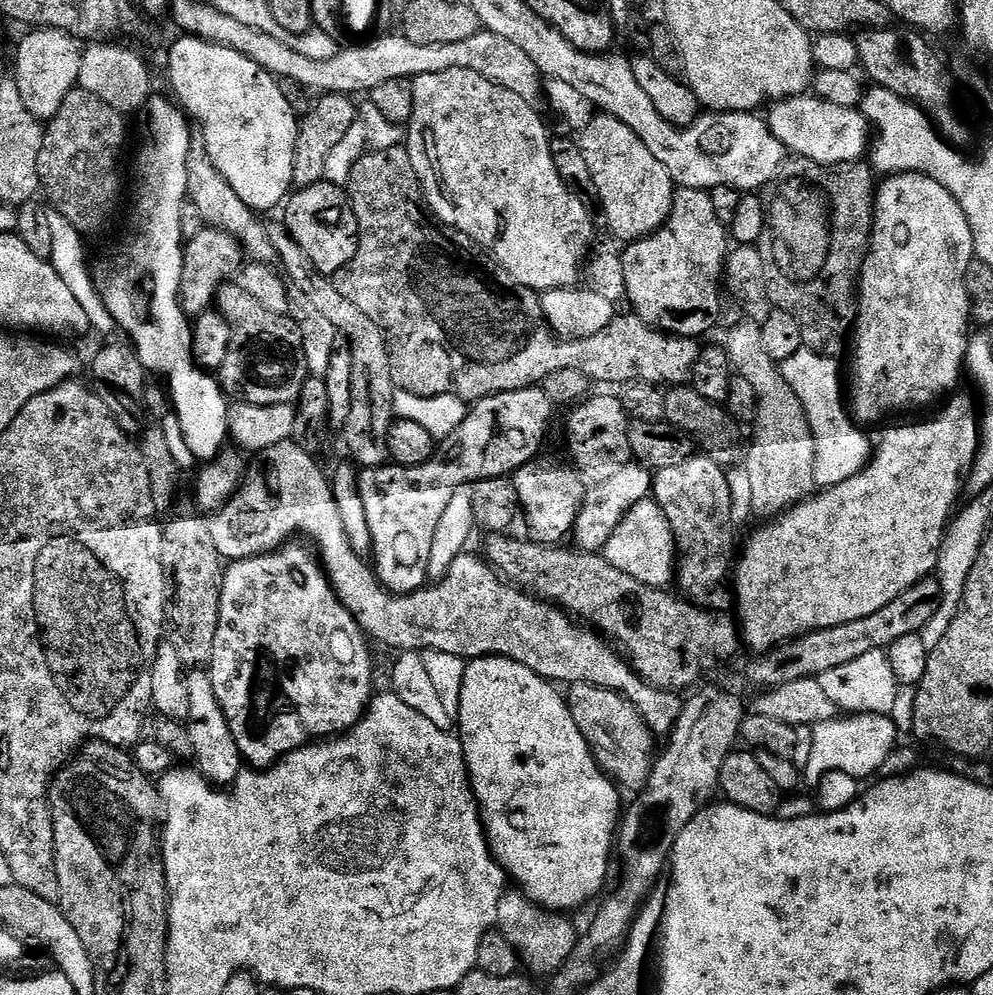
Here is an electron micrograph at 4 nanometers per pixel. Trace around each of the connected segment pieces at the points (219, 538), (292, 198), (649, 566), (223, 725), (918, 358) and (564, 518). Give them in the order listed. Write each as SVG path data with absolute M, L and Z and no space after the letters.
M295 439L278 442L276 446L270 446L259 453L260 465L245 475L243 484L224 503L223 508L211 517L207 525L215 549L224 562L275 552L277 548L282 548L293 538L299 537L296 535L301 532L305 541L313 540L308 542L314 545L323 570L332 581L332 589L336 591L336 597L342 602L342 606L350 610L364 635L377 645L385 644L386 647L396 648L400 652L421 653L427 650L454 654L464 657L465 661L476 660L479 656L510 658L534 670L534 674L538 674L543 680L559 682L564 686L586 682L599 688L622 692L638 710L638 714L642 714L653 734L664 738L671 733L682 707L681 697L676 697L679 695L675 691L645 684L644 679L633 670L631 663L618 654L617 649L605 637L597 634L591 627L581 626L563 608L555 607L548 601L505 582L487 559L479 555L471 556L471 551L466 550L458 558L454 558L450 570L442 579L419 588L417 592L397 594L388 591L376 577L373 565L366 562L365 557L354 554L346 538L342 518L338 514L338 502L334 502L331 479L320 469L316 459L313 453L302 450L302 446Z
M321 182L293 191L283 205L283 212L284 227L319 272L338 273L354 258L360 241L360 227L352 203L348 201L348 193L341 185Z
M655 499L638 502L628 511L626 518L618 522L618 530L610 534L610 542L606 542L602 554L610 566L618 566L622 574L630 574L630 578L638 578L638 582L646 586L667 589L671 580L673 583L674 569L678 564L676 539L666 514L657 506Z
M192 670L187 673L186 683L190 698L190 710L186 723L190 734L190 746L192 747L195 767L213 785L235 785L236 779L242 771L242 757L234 742L234 734L230 734L226 714L222 714L222 706L218 706L218 698L214 698L212 680L207 671Z
M903 172L879 181L876 209L872 215L872 241L860 268L858 311L850 340L850 412L861 425L879 425L884 422L879 420L895 412L924 408L955 389L952 387L966 368L964 355L968 352L970 339L970 305L964 279L975 255L970 222L946 186L920 172Z
M539 456L524 463L514 472L511 482L519 496L522 520L525 520L527 539L542 545L563 543L572 533L577 516L584 505L586 482L575 469L564 468L558 461Z

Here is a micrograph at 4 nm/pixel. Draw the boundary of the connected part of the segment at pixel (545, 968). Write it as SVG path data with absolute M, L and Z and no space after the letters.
M505 890L502 898L498 898L496 928L506 938L506 942L514 946L520 956L521 965L525 969L529 968L533 977L547 977L556 973L570 958L578 939L578 928L576 932L575 926L567 920L568 918L567 915L534 903L519 890Z

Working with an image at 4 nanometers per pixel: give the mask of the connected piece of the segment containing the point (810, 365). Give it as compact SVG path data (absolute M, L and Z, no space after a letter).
M802 347L779 365L780 375L804 407L812 431L814 482L820 490L838 486L863 472L874 451L873 441L864 433L867 431L858 426L846 407L846 392L840 389L840 368L836 363L833 357Z

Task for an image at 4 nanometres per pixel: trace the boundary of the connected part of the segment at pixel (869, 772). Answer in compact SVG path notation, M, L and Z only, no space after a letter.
M862 712L844 714L835 720L814 724L810 735L812 745L808 748L808 761L802 764L802 776L812 786L830 770L842 770L857 778L875 777L883 762L898 745L898 731L891 716Z

